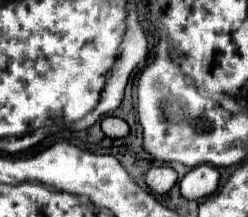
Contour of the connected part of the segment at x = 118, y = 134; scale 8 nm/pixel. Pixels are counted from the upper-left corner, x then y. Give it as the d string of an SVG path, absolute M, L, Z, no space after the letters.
M107 116L101 120L101 130L105 136L109 138L123 138L129 134L129 126L125 120L115 118L115 116Z

